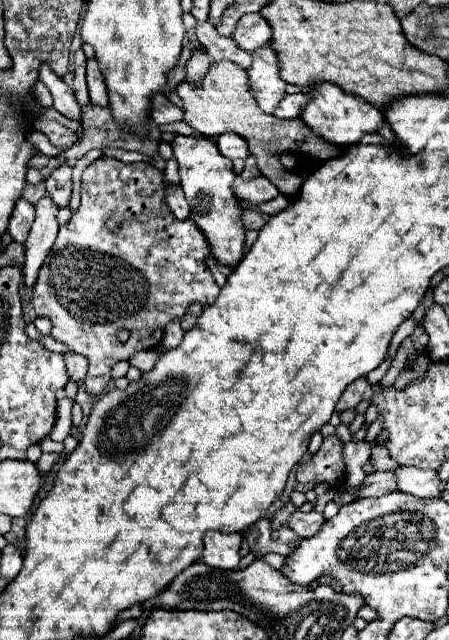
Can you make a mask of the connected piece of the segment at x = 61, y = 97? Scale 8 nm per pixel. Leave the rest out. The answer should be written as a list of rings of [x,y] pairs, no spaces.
[[[41,63],[39,81],[43,81],[45,87],[51,91],[51,95],[53,95],[53,107],[59,113],[63,113],[65,117],[75,119],[75,121],[81,119],[81,111],[77,107],[77,101],[73,97],[71,87],[59,75],[53,75],[53,71],[51,71],[51,67],[47,63]]]

